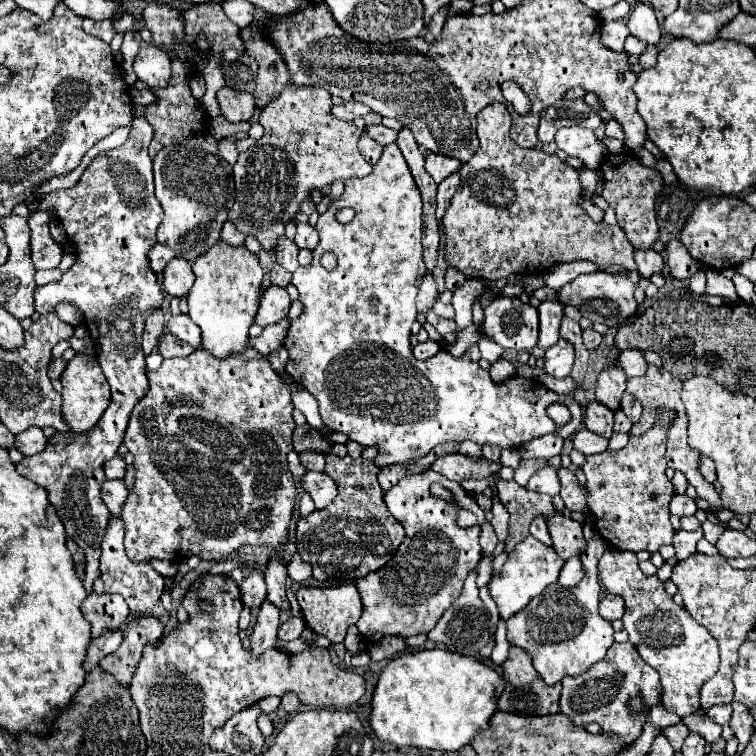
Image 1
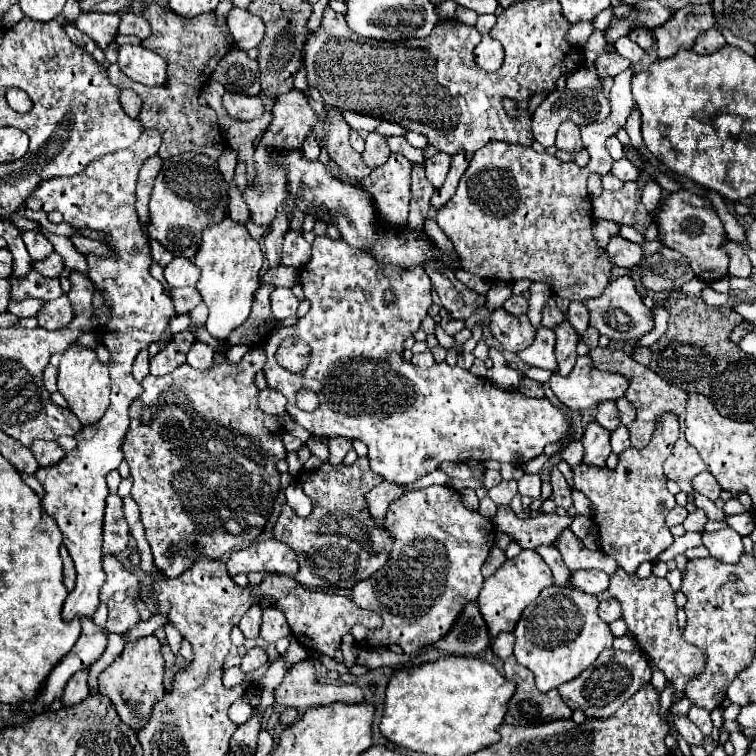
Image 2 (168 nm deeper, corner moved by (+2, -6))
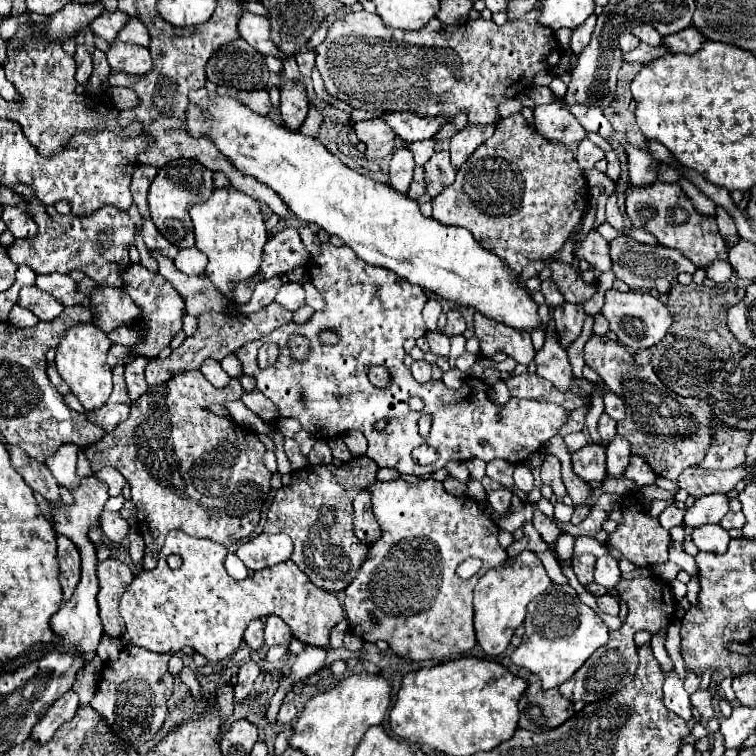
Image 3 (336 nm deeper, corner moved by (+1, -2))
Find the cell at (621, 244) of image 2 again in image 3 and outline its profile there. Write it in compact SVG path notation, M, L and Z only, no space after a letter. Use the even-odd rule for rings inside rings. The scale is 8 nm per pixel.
M590 230L584 240L576 246L574 256L578 260L586 260L590 266L594 266L596 270L604 272L610 270L610 254L608 254L608 242L596 232Z

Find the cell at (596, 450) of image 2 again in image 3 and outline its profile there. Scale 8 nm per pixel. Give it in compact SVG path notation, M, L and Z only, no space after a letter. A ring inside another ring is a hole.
M588 444L582 450L572 454L572 464L574 464L574 472L592 482L598 480L602 482L606 478L606 450L604 446L596 446L596 444Z

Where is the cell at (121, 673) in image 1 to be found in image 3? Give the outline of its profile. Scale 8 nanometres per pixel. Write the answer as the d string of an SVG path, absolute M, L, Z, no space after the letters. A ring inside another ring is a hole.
M134 646L124 648L118 660L108 662L102 668L102 680L90 702L112 732L140 752L148 748L148 742L154 740L166 720L166 702L174 690L174 680L166 668L168 660L170 654L156 654Z

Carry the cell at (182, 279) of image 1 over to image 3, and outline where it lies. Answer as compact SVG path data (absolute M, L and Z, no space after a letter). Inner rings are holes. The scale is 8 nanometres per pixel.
M192 246L192 248L180 250L180 254L176 256L174 264L176 264L176 268L180 272L184 272L184 274L196 274L198 276L198 274L204 272L204 268L208 264L208 258L206 258L204 252L200 252L196 246Z

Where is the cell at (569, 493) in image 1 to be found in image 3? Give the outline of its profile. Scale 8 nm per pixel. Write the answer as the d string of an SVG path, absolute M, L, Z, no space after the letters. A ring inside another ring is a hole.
M548 454L548 456L544 458L544 462L542 462L542 466L540 466L540 478L542 478L544 484L548 484L548 486L554 490L554 494L556 494L558 498L566 496L566 486L564 486L562 476L560 476L560 460L558 460L556 456Z

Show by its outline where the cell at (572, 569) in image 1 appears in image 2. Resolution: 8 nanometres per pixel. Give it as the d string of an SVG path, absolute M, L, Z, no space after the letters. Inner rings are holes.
M575 570L569 576L569 584L575 590L581 592L589 592L589 594L601 594L607 590L609 586L609 574L601 572L601 570Z

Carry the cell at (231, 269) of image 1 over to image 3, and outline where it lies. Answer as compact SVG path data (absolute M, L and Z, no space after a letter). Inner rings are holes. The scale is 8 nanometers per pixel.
M226 186L214 190L206 202L192 206L190 218L194 224L196 248L208 256L206 276L226 296L230 296L232 288L240 280L248 280L256 274L262 258L262 246L268 240L268 232L264 228L264 214L258 202L248 194L242 194L234 186Z

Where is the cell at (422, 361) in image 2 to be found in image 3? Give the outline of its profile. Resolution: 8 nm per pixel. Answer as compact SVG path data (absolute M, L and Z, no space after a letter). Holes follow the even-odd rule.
M416 360L416 362L412 364L412 368L410 368L414 380L416 380L416 382L422 382L422 384L430 380L430 370L432 370L432 366L430 366L426 360Z

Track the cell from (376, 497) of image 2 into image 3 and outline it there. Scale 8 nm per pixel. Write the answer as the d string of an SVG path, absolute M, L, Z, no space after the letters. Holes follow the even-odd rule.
M366 490L354 500L354 534L366 546L372 546L380 538L380 526L370 510L370 492Z

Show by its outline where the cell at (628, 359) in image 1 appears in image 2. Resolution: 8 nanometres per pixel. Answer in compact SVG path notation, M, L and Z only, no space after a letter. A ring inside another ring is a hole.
M589 354L577 356L577 364L567 378L553 374L549 380L559 402L571 410L587 410L601 400L617 400L625 396L629 388L627 376L619 372L603 372L595 368L589 358Z

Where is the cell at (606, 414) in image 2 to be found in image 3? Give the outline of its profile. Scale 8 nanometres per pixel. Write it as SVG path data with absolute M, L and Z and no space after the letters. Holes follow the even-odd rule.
M602 414L600 420L598 420L598 432L600 432L600 436L602 436L602 440L604 440L606 444L612 442L614 436L616 436L616 422L614 422L610 416Z

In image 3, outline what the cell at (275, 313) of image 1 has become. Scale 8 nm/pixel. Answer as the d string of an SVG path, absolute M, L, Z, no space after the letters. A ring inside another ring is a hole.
M296 282L282 284L282 288L278 290L278 296L276 296L276 302L280 302L282 306L286 306L292 312L302 308L306 304L304 302L304 288L302 288L302 284L296 284Z

